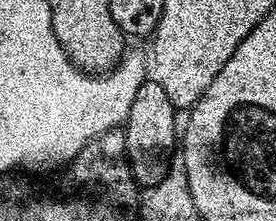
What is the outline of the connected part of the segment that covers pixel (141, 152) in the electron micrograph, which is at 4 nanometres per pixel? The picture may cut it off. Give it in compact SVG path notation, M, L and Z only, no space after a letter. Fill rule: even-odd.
M146 80L130 104L128 118L123 124L124 147L132 178L137 187L145 188L158 184L166 176L173 162L173 154L178 150L178 141L174 132L174 116L177 107L170 104L170 96L151 80Z

